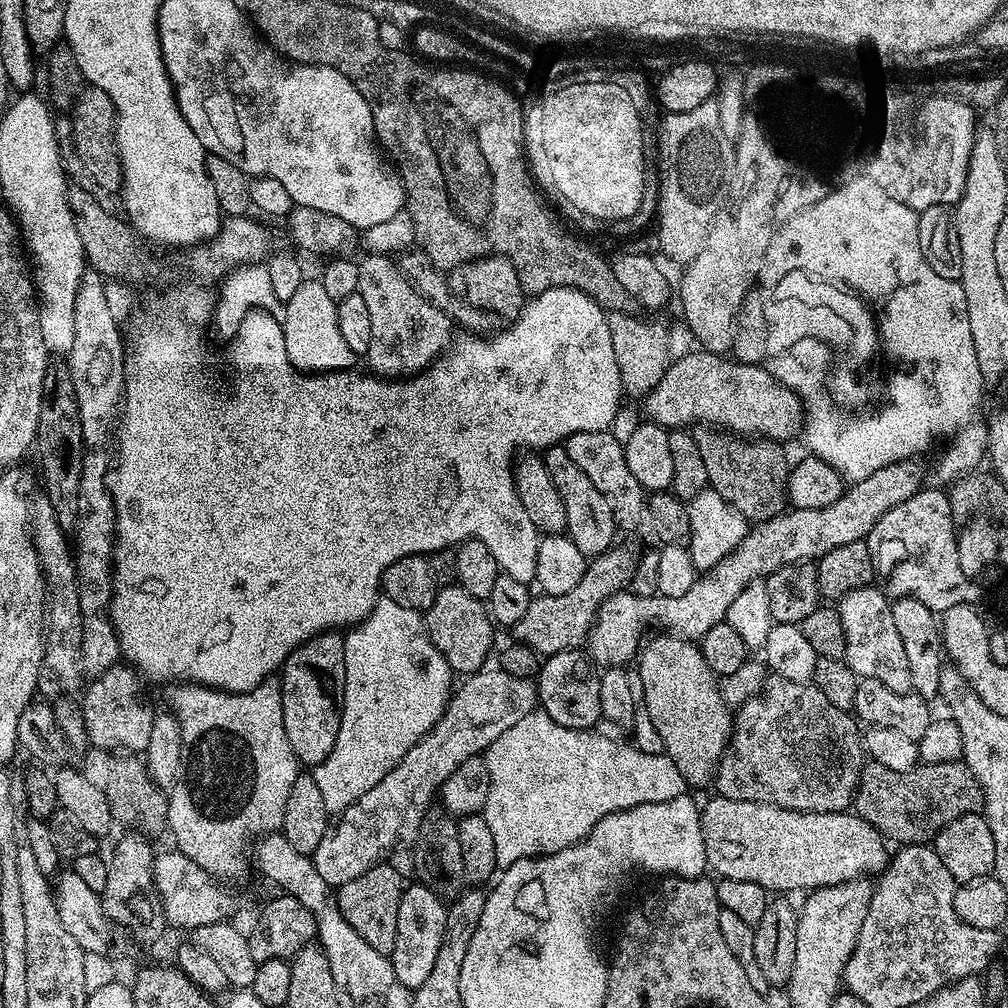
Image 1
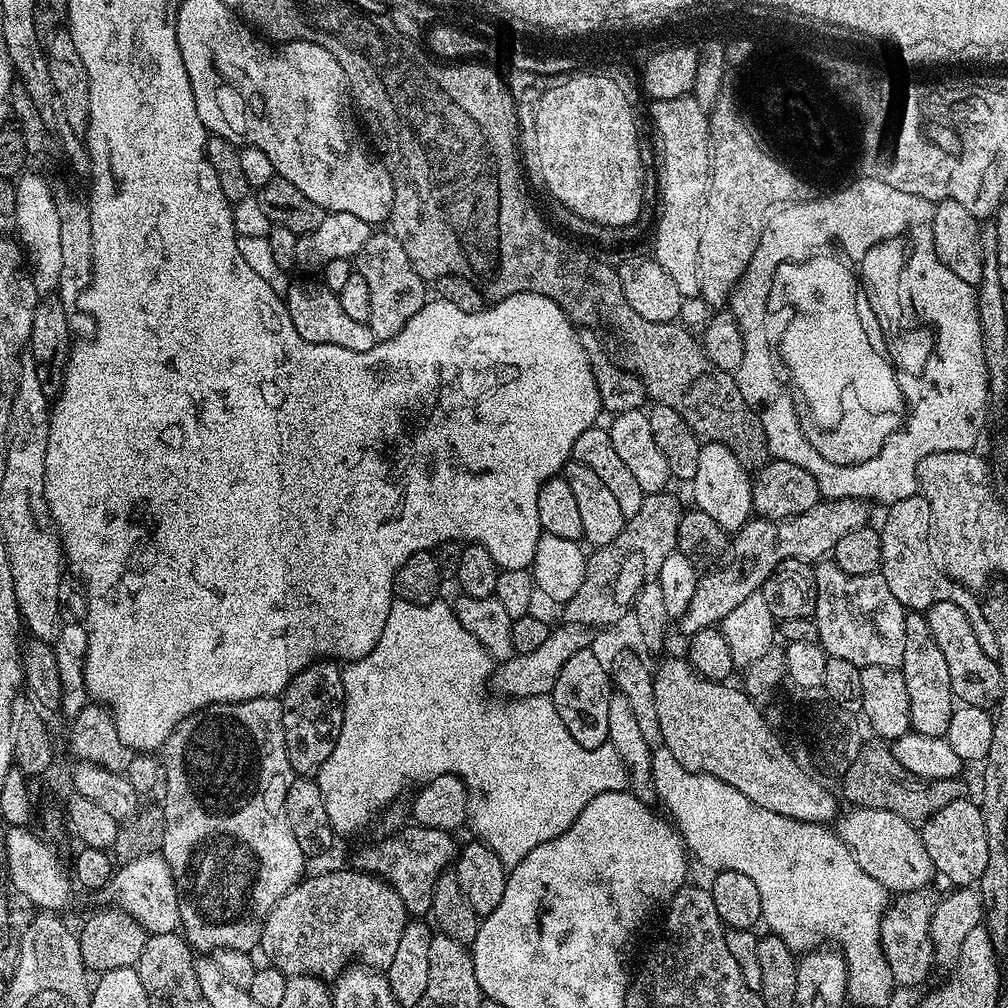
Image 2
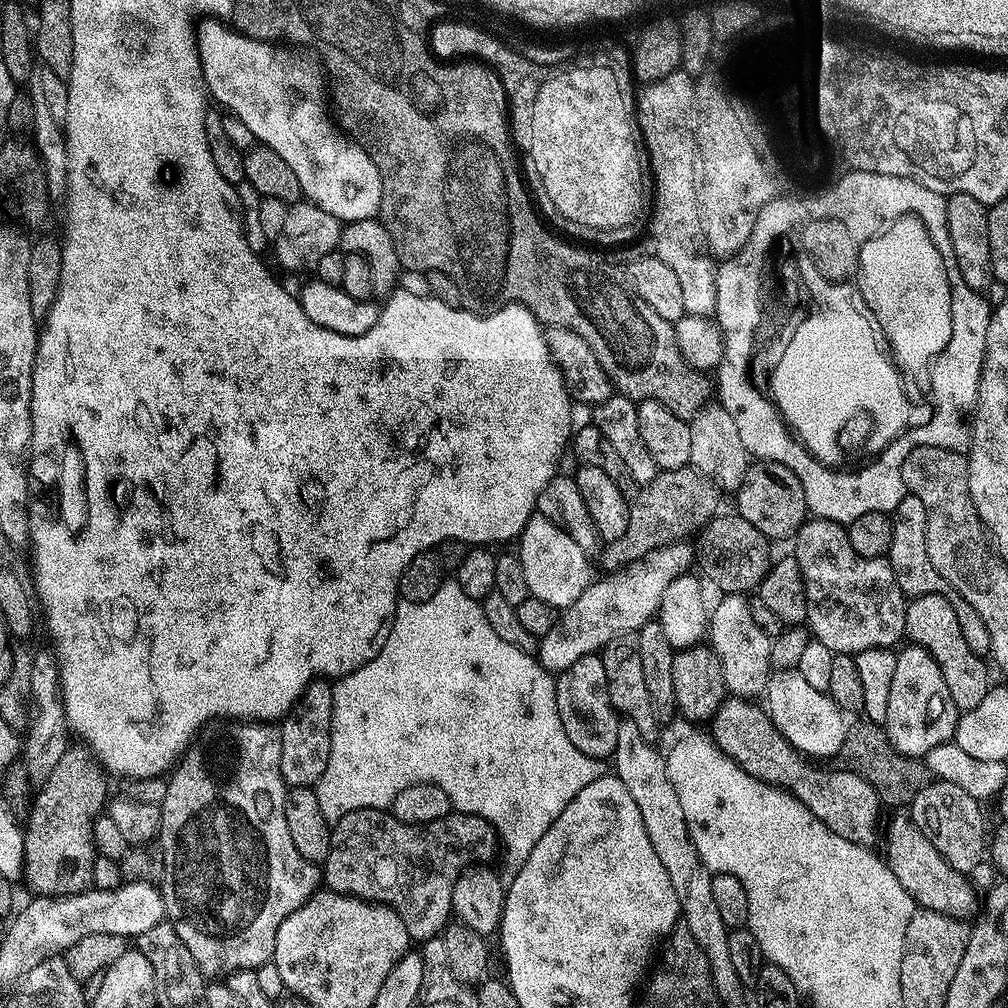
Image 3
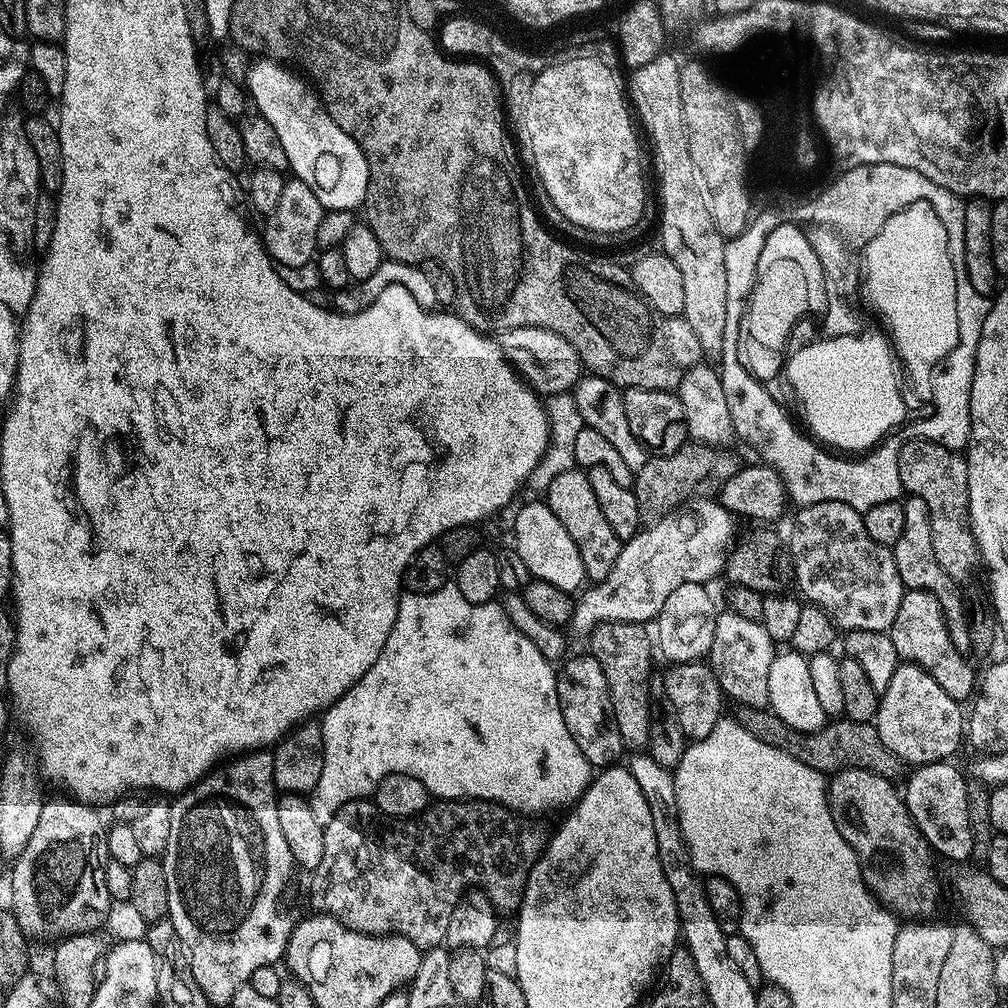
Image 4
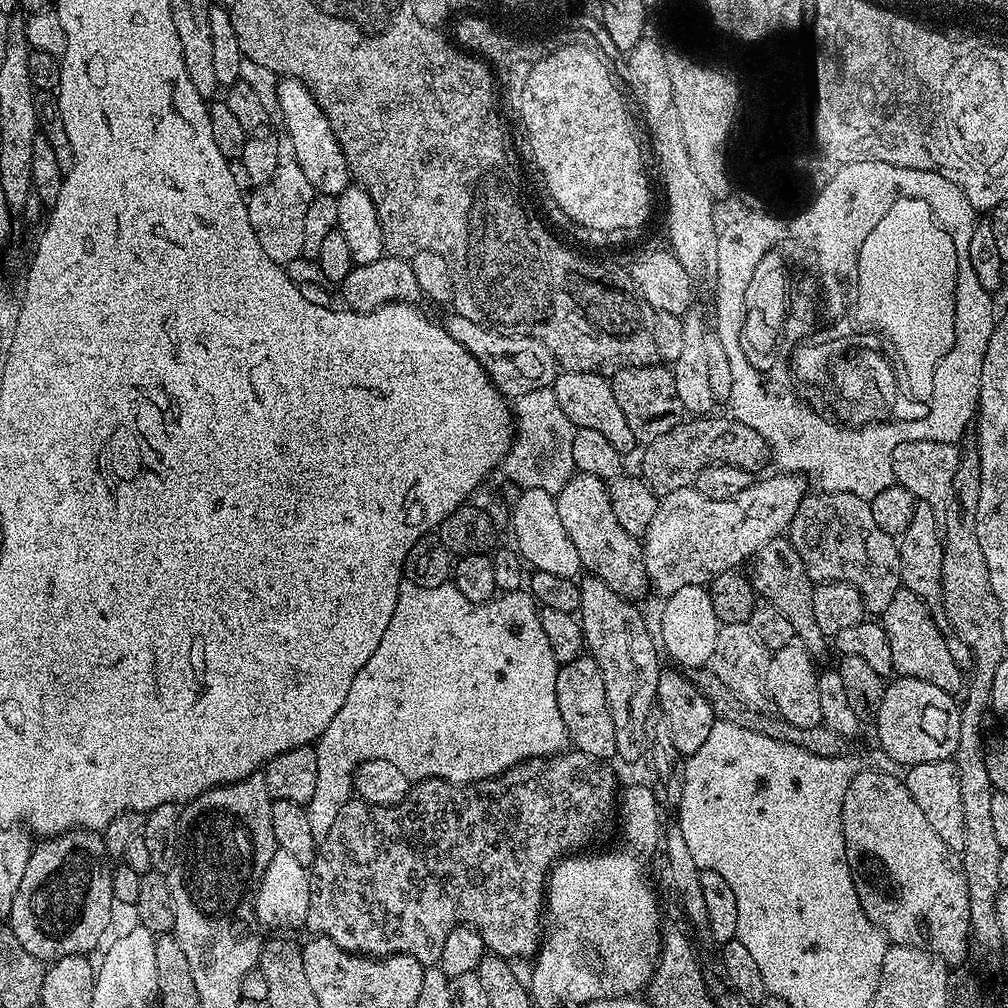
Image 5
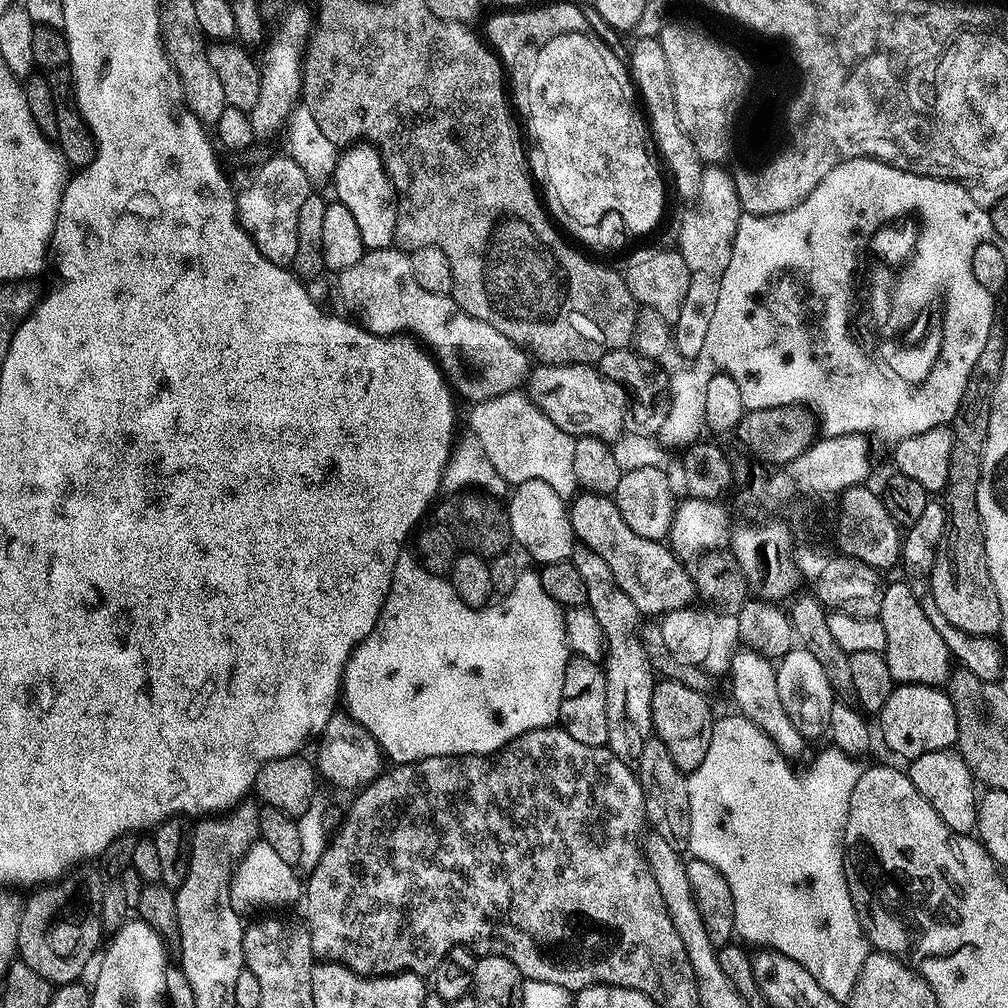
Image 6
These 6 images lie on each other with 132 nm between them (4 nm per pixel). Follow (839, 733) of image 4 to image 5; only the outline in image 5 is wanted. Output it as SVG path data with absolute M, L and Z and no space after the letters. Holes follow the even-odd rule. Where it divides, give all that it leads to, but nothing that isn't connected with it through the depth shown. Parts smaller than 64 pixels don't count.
M712 667L689 668L686 675L690 682L694 682L694 686L698 686L700 693L712 703L712 713L715 714L717 720L734 722L734 726L742 726L742 730L754 730L758 734L766 734L778 742L786 742L790 746L810 750L810 754L818 754L819 756L845 755L845 737L834 734L834 730L825 728L823 724L813 728L803 728L786 722L779 714L759 712L754 706L742 702L742 698L738 698L738 694L734 694L734 690L730 690L730 686L726 686L726 682L722 682L722 678L718 678L718 674L714 674Z

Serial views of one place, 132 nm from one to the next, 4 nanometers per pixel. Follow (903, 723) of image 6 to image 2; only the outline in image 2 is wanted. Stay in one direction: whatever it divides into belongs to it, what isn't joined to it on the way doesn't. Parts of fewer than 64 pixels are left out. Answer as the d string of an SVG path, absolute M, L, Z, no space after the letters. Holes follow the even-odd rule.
M909 611L904 621L906 622L906 650L902 650L899 670L906 678L906 694L910 694L908 723L911 731L919 736L944 736L954 711L950 666L946 666L946 657L943 656L942 650L938 650L938 642L934 642L934 634L930 634L928 618L923 611Z

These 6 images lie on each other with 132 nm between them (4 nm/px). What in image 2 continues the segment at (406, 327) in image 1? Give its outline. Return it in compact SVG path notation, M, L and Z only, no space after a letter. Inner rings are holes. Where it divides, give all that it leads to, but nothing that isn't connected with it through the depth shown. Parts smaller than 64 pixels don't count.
M373 231L366 246L362 246L362 250L354 257L354 268L362 274L362 278L366 278L366 287L370 290L370 318L367 324L377 341L388 340L398 334L402 326L406 326L406 322L410 322L410 318L414 318L414 314L418 314L418 310L422 310L426 303L426 281L420 277L418 270L414 270L406 250L402 250L402 242L398 242L391 231Z

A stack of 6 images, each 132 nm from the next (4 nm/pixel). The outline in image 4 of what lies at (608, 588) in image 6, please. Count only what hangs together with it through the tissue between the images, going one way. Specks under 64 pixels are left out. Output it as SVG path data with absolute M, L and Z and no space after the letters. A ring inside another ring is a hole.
M621 620L600 624L590 634L590 654L602 666L606 674L606 686L610 686L610 702L614 706L614 718L625 745L640 750L648 743L652 711L648 705L650 687L648 675L652 672L654 640L644 624L627 624ZM633 744L633 745L632 745Z

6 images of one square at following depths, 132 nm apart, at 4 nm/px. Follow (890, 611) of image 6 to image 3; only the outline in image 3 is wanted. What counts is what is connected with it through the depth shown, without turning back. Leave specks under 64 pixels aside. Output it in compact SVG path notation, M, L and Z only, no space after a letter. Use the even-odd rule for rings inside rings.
M942 594L911 597L904 610L904 630L911 643L922 646L931 654L934 662L938 662L938 670L942 670L942 678L946 678L946 687L950 689L950 698L954 698L957 709L961 713L969 712L974 706L978 706L978 702L982 702L982 698L986 698L990 687L989 665L985 657L974 654L974 650L970 650L970 642L966 642L966 634L962 634L962 626L958 626L958 614L954 614L954 606L950 606L950 602L942 598Z

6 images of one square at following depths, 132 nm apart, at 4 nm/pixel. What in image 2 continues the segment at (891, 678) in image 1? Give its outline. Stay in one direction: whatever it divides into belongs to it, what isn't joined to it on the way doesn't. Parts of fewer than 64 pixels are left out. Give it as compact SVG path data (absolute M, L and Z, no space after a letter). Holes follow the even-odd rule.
M824 558L815 565L818 598L816 599L816 638L821 648L834 658L846 658L846 662L854 662L859 668L866 666L886 666L899 668L902 662L902 650L906 650L906 609L890 594L890 586L886 586L886 578L880 572L870 574L854 574L841 568L835 559Z

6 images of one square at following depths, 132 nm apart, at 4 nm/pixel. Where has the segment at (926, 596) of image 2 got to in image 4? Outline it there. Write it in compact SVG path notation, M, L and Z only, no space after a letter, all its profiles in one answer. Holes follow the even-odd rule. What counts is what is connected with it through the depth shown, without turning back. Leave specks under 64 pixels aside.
M909 495L907 499L903 501L906 523L902 530L902 538L898 538L898 542L891 547L892 557L898 566L898 574L902 578L905 589L923 588L924 591L934 594L934 598L938 598L950 640L954 642L959 652L971 653L973 651L972 620L964 609L964 600L960 597L961 589L950 578L950 574L946 574L946 570L938 566L938 558L934 558L934 541L930 538L932 533L930 510L926 510L926 502L922 502L922 498Z

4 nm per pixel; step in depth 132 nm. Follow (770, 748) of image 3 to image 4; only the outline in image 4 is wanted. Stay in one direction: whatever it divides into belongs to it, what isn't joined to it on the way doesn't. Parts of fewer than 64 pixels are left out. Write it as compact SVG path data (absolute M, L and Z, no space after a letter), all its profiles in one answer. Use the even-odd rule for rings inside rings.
M847 768L835 773L828 780L828 805L834 818L834 826L838 826L838 834L846 838L846 842L856 851L860 859L860 867L864 869L864 881L868 883L873 895L885 908L904 918L924 918L936 904L936 892L928 881L928 864L924 861L926 845L919 828L912 820L908 808L904 804L903 795L891 780L882 778L870 770Z

